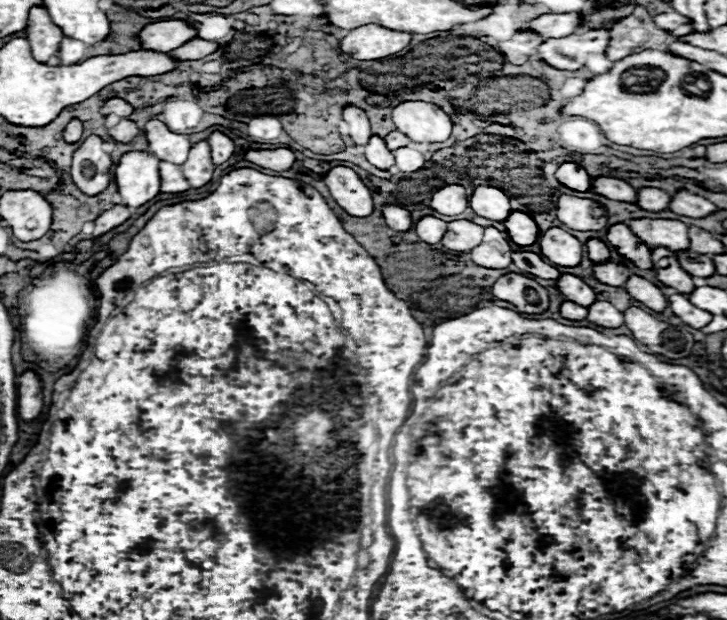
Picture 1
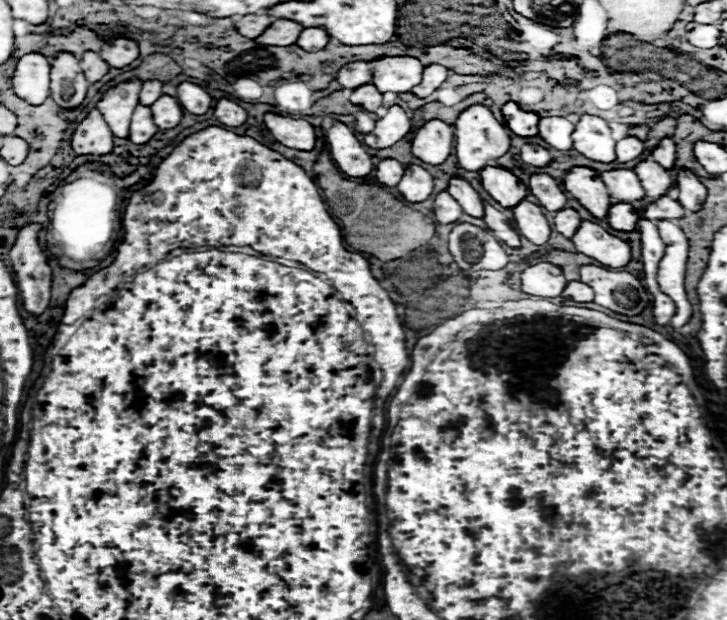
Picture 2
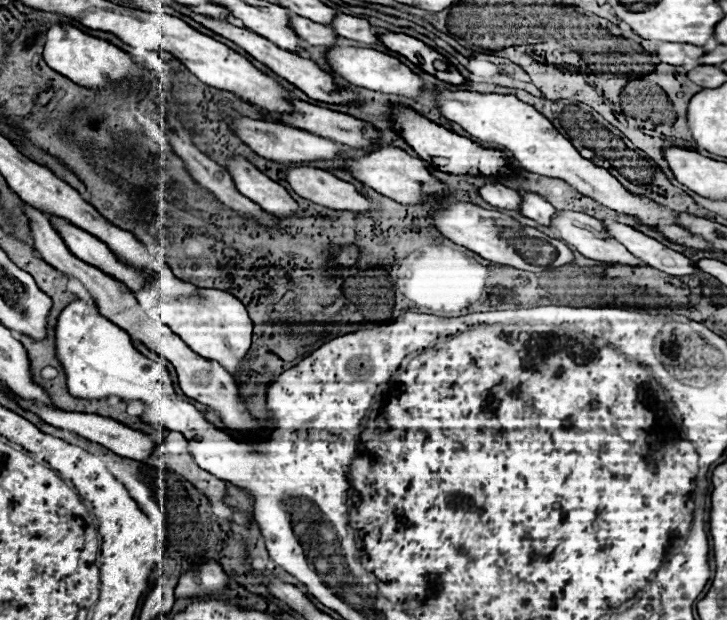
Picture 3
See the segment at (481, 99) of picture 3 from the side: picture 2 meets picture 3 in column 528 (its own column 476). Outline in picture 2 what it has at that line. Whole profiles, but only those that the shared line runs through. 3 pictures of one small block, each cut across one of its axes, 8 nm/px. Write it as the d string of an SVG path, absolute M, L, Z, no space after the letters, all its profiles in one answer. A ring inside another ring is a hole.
M480 104L470 106L468 110L464 110L458 120L456 120L456 158L458 164L468 170L468 172L480 172L482 168L488 166L488 160L496 160L500 156L504 156L510 150L510 136L506 132L506 126L502 126L494 114Z

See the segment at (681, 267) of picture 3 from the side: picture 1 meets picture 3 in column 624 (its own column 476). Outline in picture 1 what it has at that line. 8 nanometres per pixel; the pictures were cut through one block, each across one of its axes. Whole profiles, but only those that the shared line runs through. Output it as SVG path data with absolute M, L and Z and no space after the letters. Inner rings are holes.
M454 220L448 222L448 232L442 238L442 244L448 250L456 250L456 252L470 252L478 246L478 242L482 242L484 236L484 228L470 222L470 220Z

